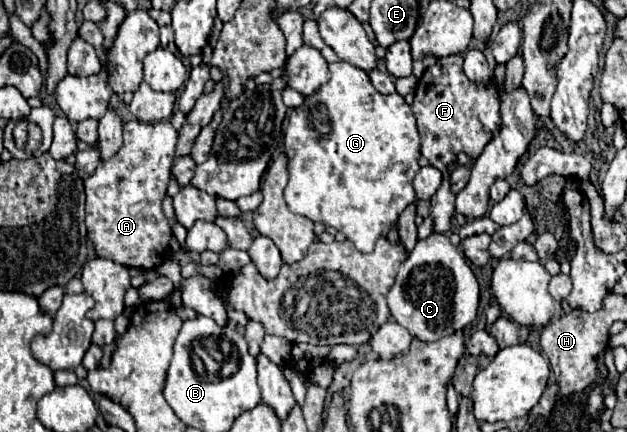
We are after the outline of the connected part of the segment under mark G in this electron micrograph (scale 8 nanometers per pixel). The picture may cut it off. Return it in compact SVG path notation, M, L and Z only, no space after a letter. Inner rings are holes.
M336 62L332 64L330 68L330 80L326 84L322 84L314 96L306 96L304 102L298 106L298 108L292 108L290 110L290 120L288 120L288 128L284 132L284 152L288 156L288 174L290 174L290 180L284 188L284 200L288 204L288 208L294 212L294 214L300 214L300 216L306 216L310 218L312 222L322 222L324 226L332 226L336 228L338 232L342 232L360 252L368 254L374 250L374 244L378 238L386 236L392 228L396 228L398 224L398 216L402 214L402 210L412 204L416 200L416 194L414 194L414 188L412 188L412 180L416 176L416 172L420 170L418 166L418 158L420 158L420 136L418 136L418 130L416 130L416 118L412 114L412 108L406 104L406 100L400 96L400 94L380 94L368 74L348 62Z

